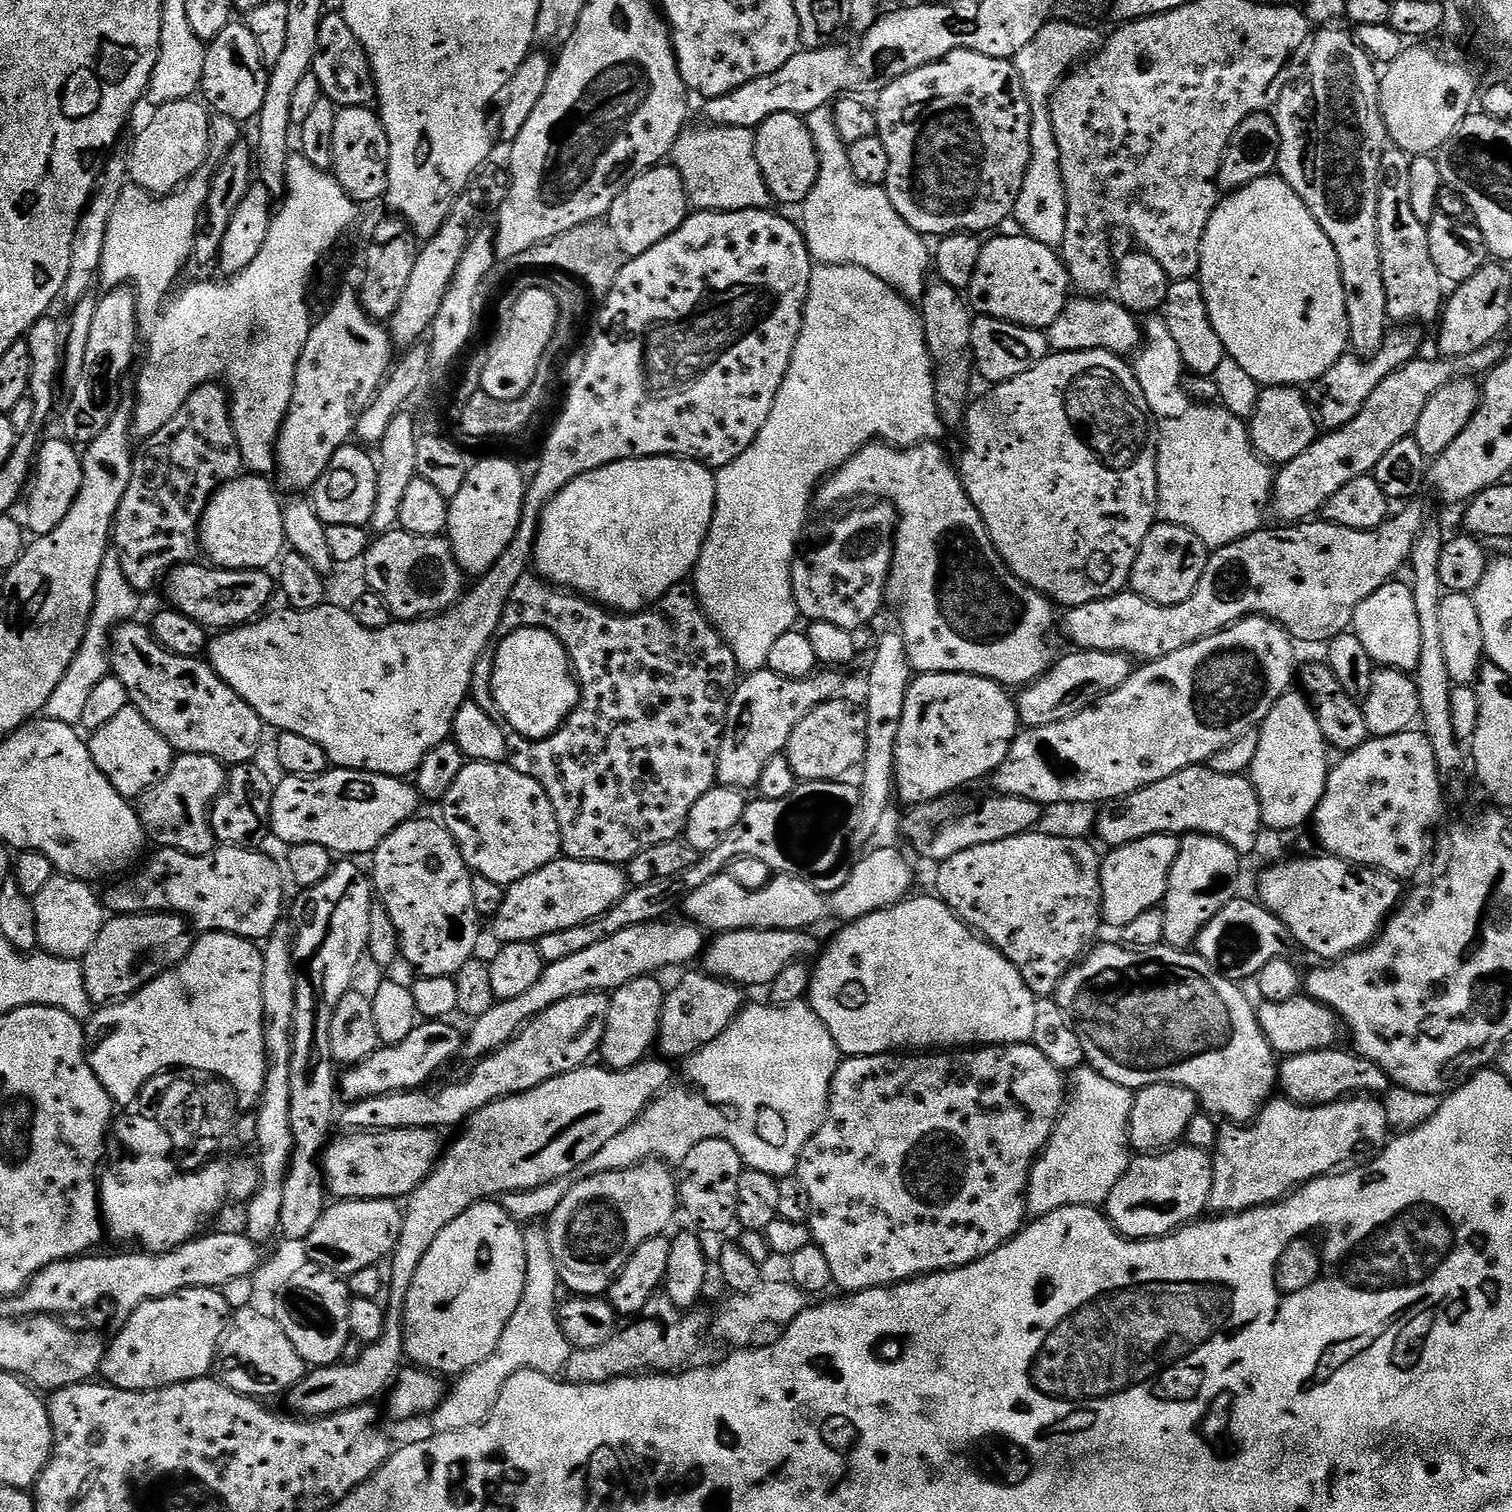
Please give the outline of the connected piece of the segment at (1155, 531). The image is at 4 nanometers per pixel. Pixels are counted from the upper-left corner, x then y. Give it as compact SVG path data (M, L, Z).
M1157 522L1138 550L1138 558L1132 567L1131 591L1162 606L1186 602L1186 598L1194 594L1206 570L1209 555L1210 549L1204 545L1202 538L1198 538L1198 534L1177 524Z

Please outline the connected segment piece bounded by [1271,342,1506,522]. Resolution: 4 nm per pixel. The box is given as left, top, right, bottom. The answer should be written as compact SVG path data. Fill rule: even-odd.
M1493 342L1482 346L1482 350L1474 350L1474 354L1459 358L1417 358L1394 370L1394 374L1382 378L1382 382L1378 382L1378 390L1366 398L1366 406L1358 410L1358 418L1354 418L1354 422L1346 422L1346 426L1325 431L1306 450L1302 450L1298 458L1279 469L1272 489L1271 507L1274 512L1284 519L1281 521L1304 522L1315 517L1319 508L1320 511L1327 509L1330 498L1334 498L1334 494L1338 494L1346 482L1354 482L1354 478L1375 473L1382 457L1397 442L1409 439L1419 429L1422 410L1426 410L1430 398L1434 398L1438 390L1451 384L1461 374L1491 372L1506 355L1502 345Z

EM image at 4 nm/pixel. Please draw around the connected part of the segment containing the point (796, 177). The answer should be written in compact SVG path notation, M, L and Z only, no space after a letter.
M774 114L774 118L766 118L755 133L756 157L764 171L771 199L781 200L784 204L803 205L820 177L820 155L807 123L794 114Z

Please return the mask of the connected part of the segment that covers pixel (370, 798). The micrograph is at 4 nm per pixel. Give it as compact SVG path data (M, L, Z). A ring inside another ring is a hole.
M337 768L321 774L321 776L289 776L275 785L272 794L272 826L273 837L284 843L284 846L293 844L313 844L326 846L333 854L344 858L360 858L363 852L375 853L378 847L390 833L398 830L405 822L413 819L422 803L422 797L416 789L415 783L398 776L383 776L373 772L355 772L352 768Z

